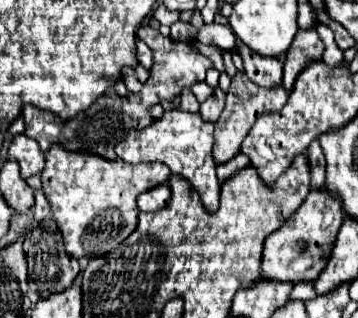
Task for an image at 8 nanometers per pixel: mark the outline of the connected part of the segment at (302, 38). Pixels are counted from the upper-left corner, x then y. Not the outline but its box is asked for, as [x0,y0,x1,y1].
[283,29,325,93]

